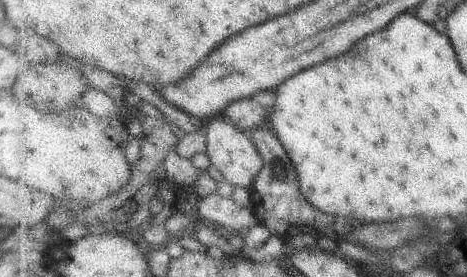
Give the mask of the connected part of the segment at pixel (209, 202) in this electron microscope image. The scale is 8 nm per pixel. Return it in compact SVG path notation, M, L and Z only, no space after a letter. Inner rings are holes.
M219 193L199 198L195 211L202 221L230 226L242 235L248 234L254 227L262 223L255 215L253 207L242 208Z

